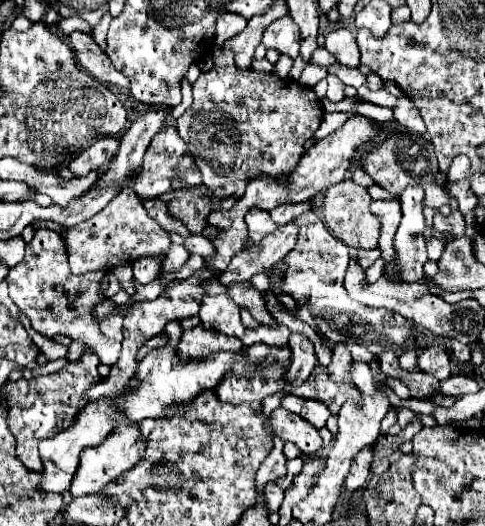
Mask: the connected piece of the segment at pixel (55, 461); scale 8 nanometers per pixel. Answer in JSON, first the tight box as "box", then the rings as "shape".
{"box":[37,323,239,493],"shape":[[[167,323],[165,335],[169,335],[169,347],[159,347],[151,351],[139,365],[139,377],[141,383],[137,383],[133,389],[125,391],[117,399],[99,399],[95,403],[89,403],[83,407],[83,411],[77,413],[73,425],[67,431],[57,433],[53,439],[43,439],[39,443],[39,455],[43,461],[41,471],[41,485],[37,485],[39,491],[49,493],[65,493],[69,491],[71,479],[79,467],[79,453],[85,447],[95,447],[101,443],[113,429],[113,421],[143,421],[147,417],[161,419],[163,411],[169,409],[175,403],[191,403],[201,391],[215,389],[217,383],[223,379],[227,371],[231,371],[231,365],[239,361],[239,353],[217,353],[213,359],[201,359],[201,361],[185,361],[177,355],[177,344],[182,335],[181,323]]]}

